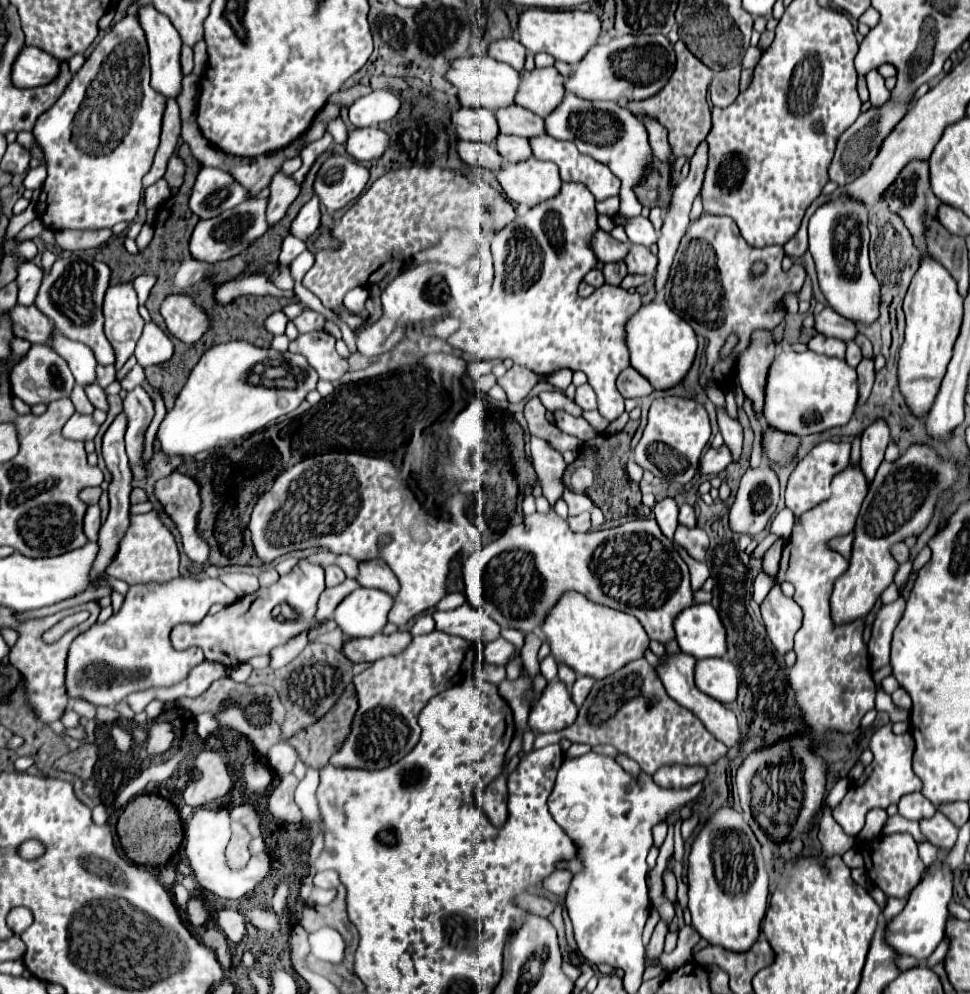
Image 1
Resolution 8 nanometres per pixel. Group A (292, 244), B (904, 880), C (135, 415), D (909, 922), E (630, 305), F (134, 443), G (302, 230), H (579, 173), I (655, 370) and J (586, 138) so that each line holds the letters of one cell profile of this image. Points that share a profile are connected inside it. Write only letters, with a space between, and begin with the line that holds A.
A
B
C F
D
E
G
H
I
J

